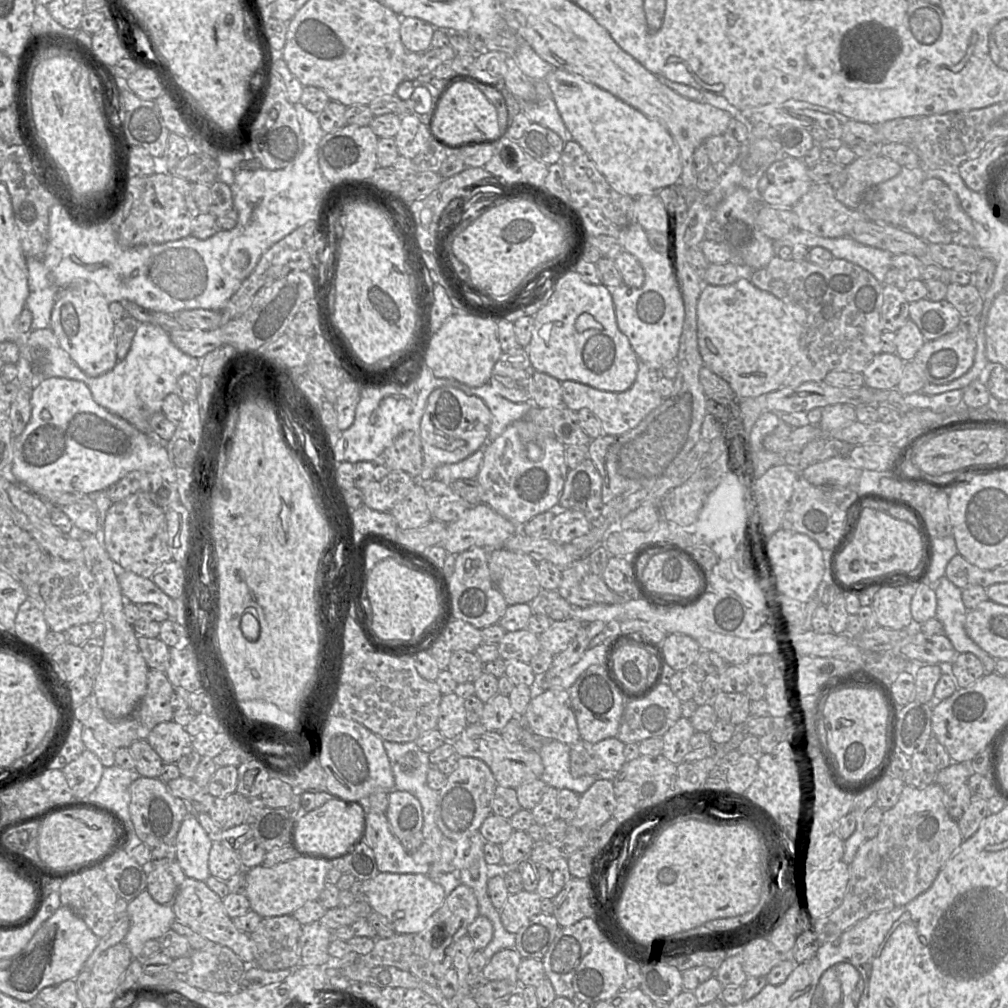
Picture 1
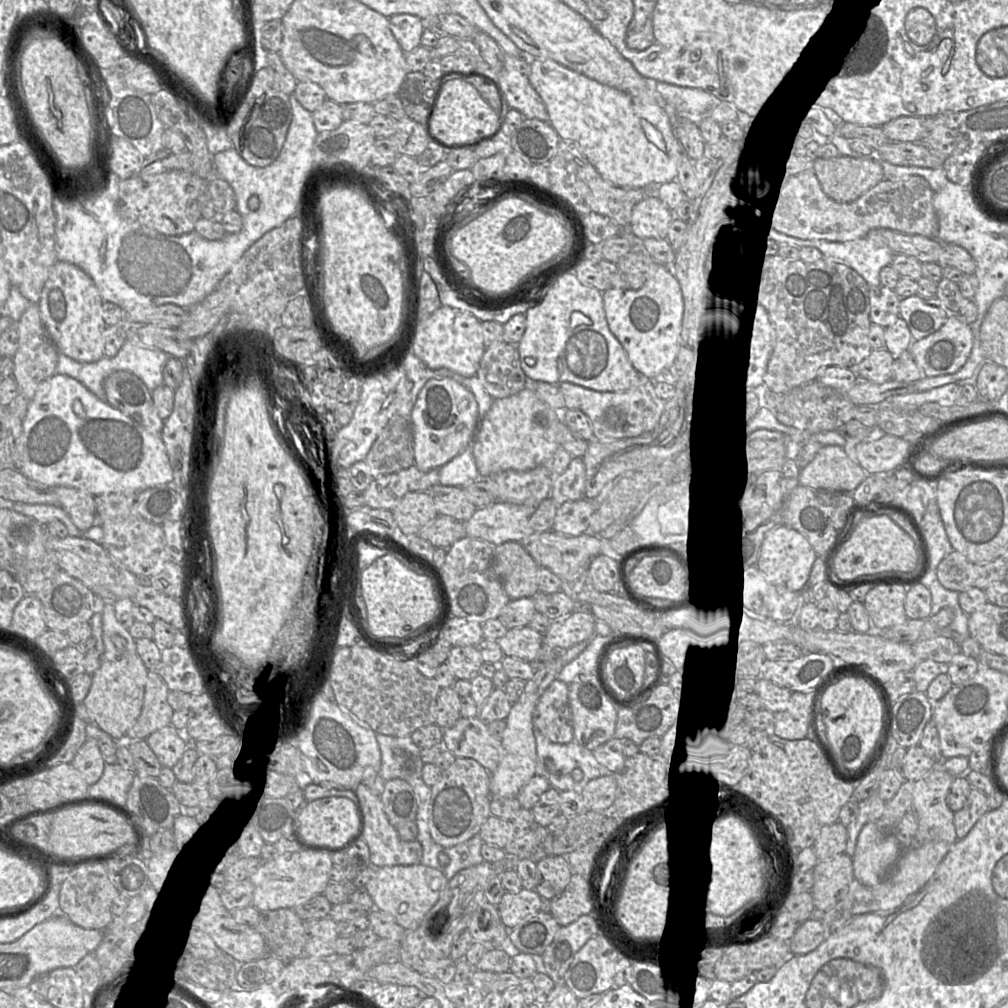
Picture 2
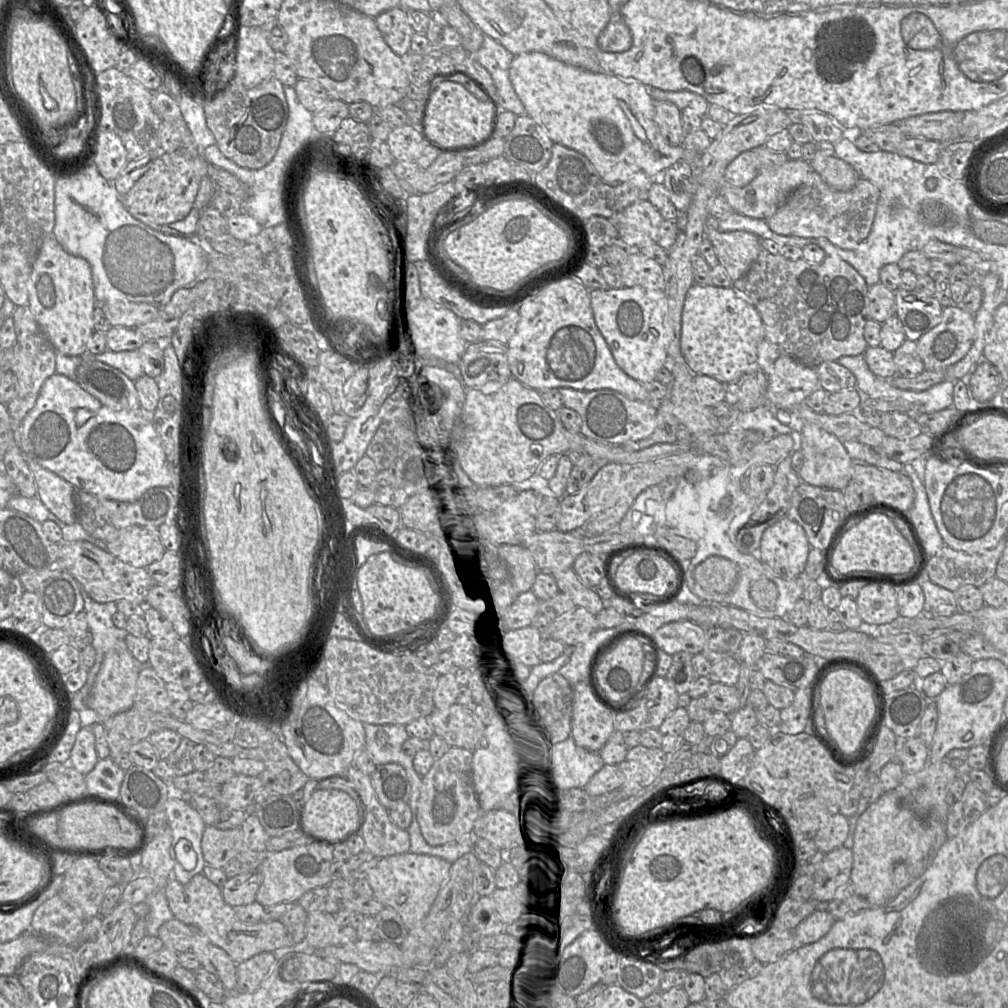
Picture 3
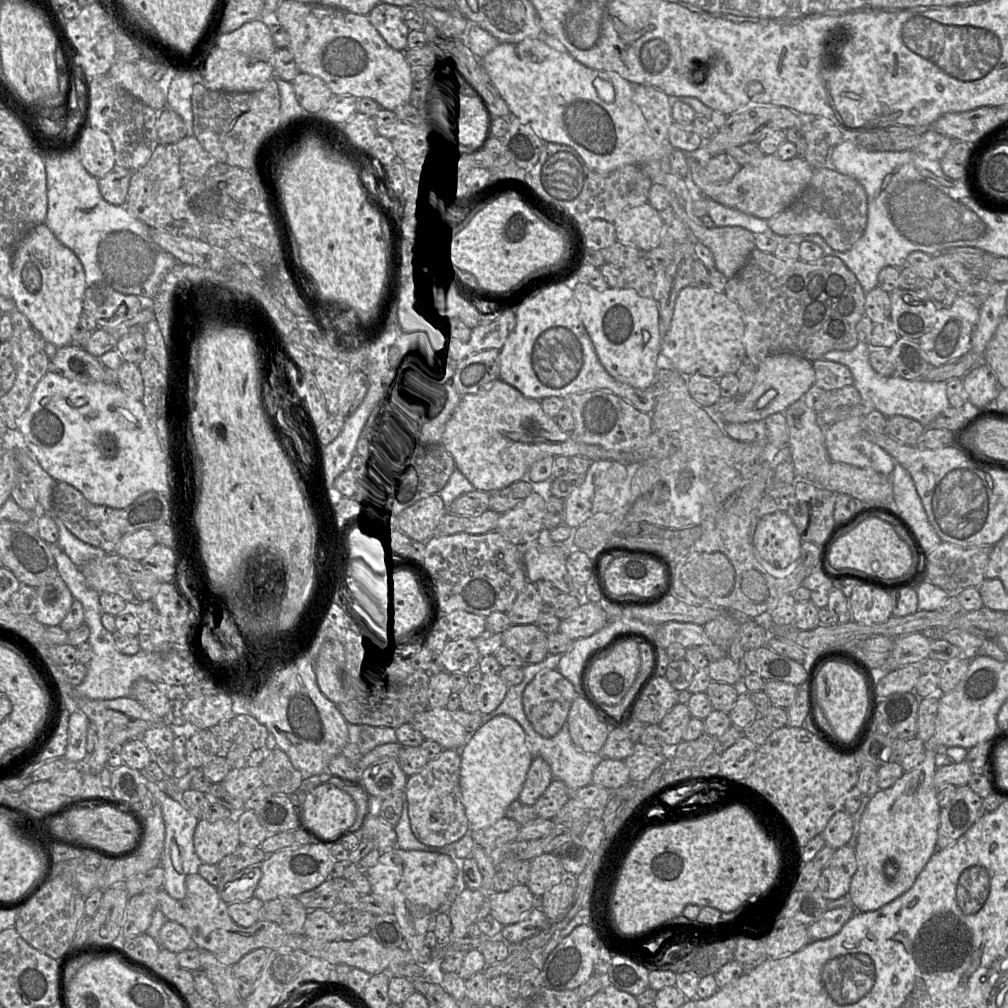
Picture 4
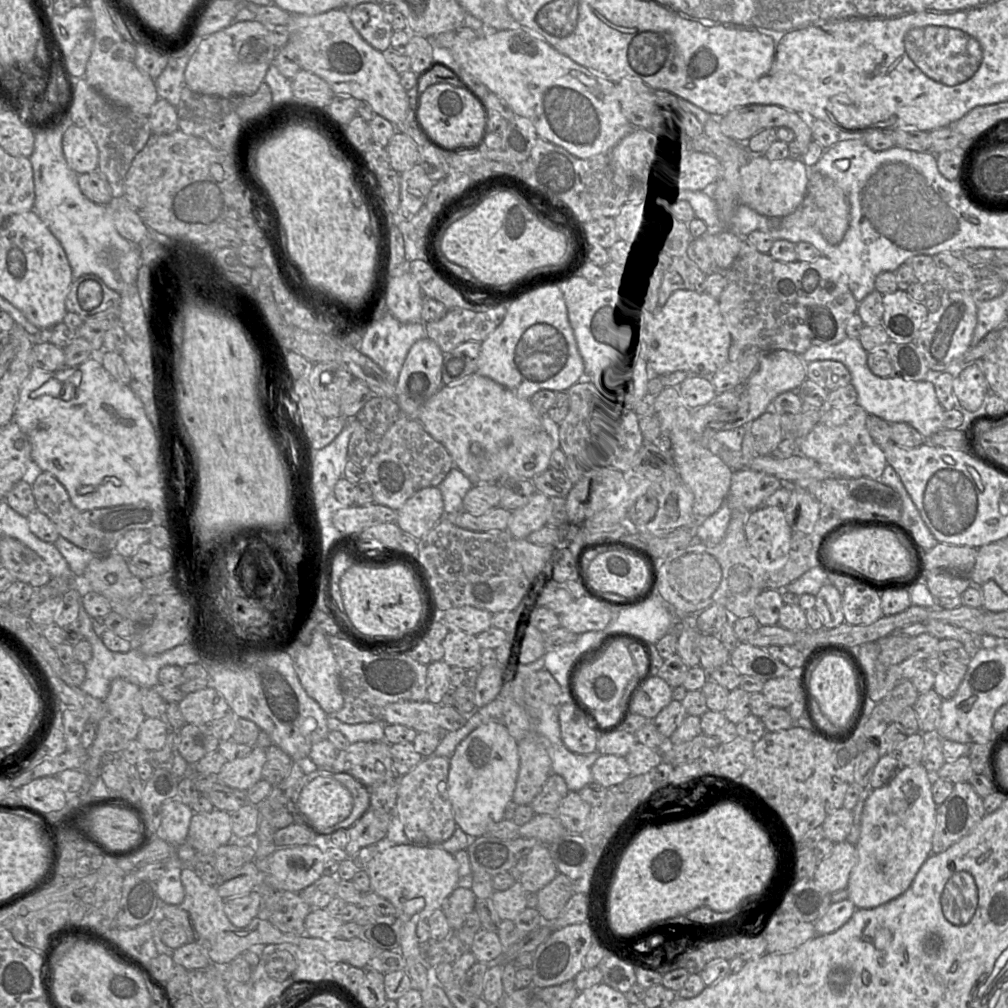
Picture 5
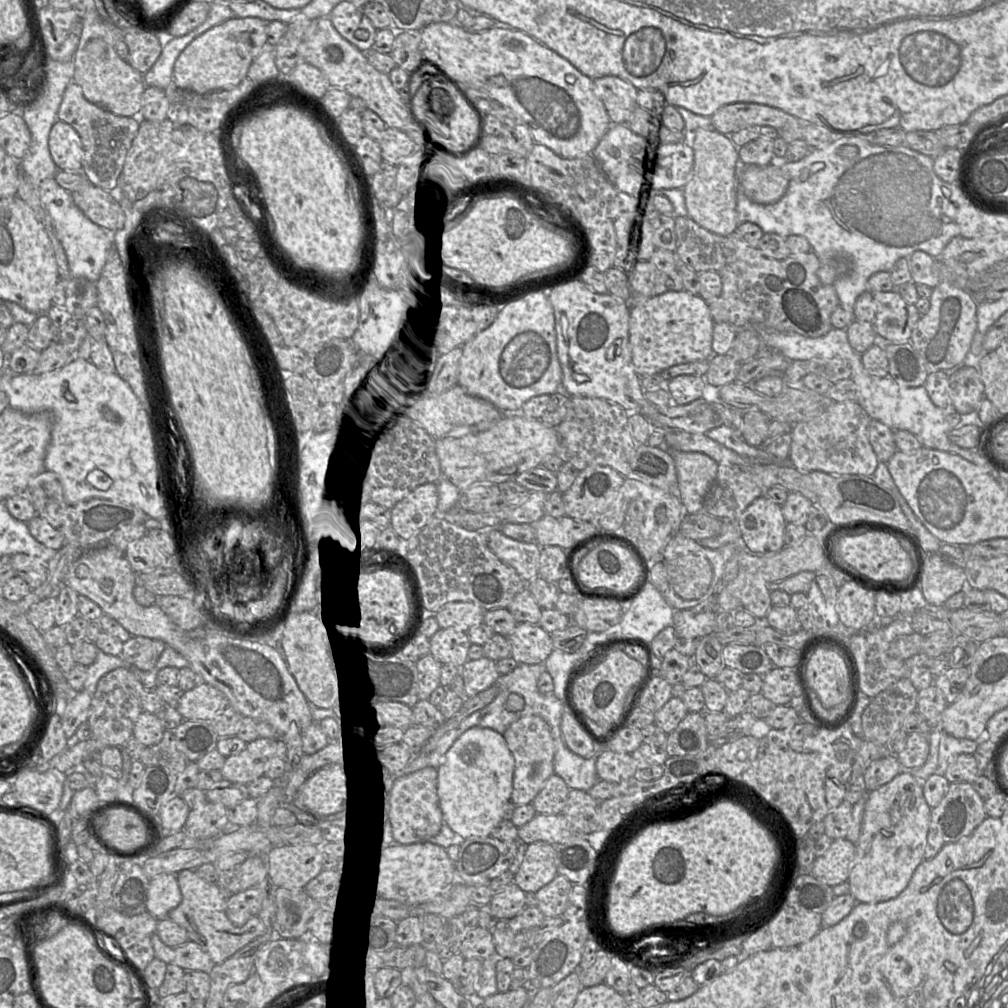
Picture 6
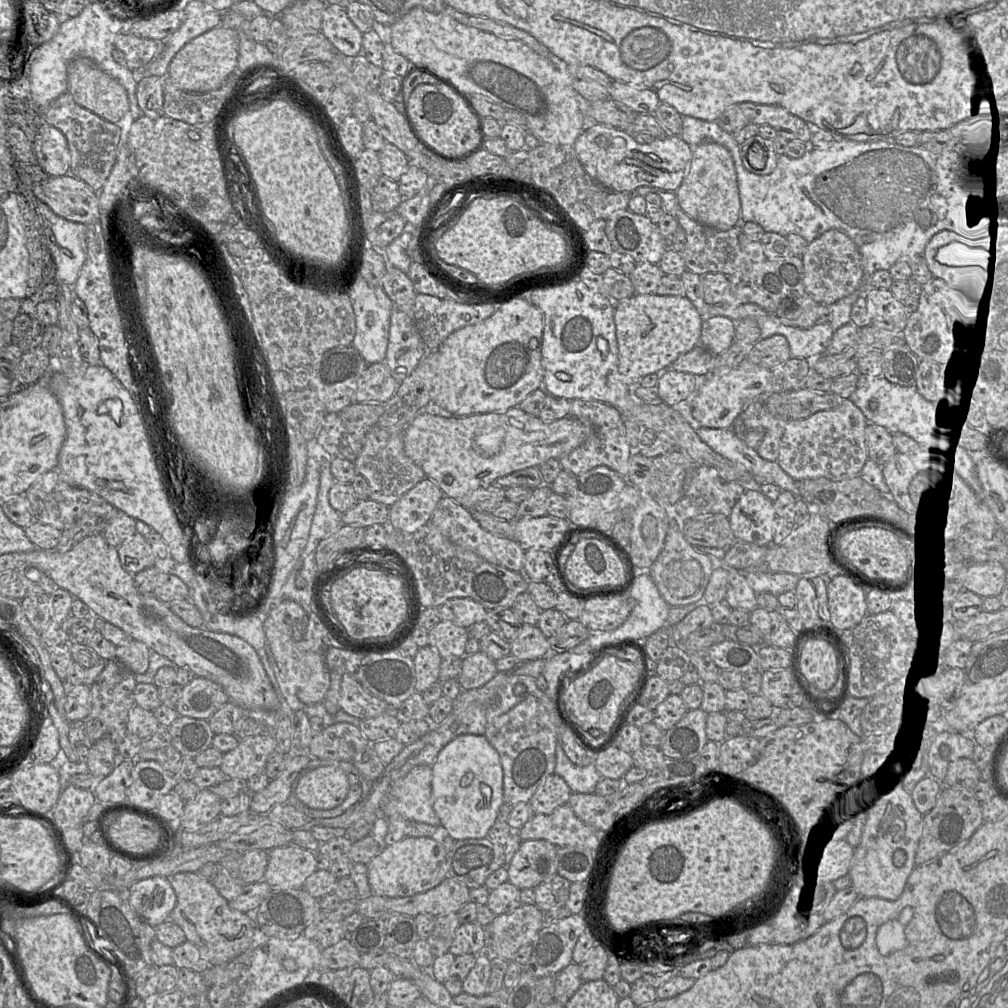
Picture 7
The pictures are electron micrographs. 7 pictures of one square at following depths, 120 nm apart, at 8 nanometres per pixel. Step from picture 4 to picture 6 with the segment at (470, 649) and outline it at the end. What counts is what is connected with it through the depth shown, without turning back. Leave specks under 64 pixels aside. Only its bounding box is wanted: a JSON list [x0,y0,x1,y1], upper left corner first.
[430,627,471,667]

